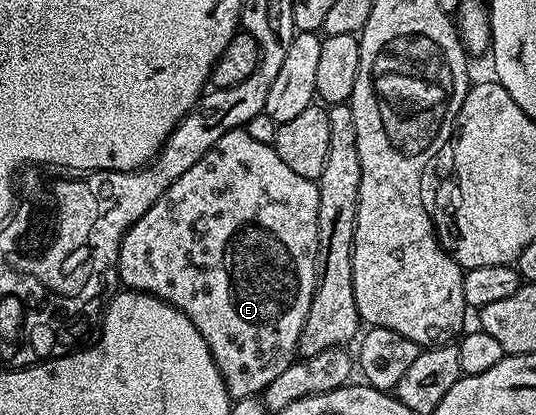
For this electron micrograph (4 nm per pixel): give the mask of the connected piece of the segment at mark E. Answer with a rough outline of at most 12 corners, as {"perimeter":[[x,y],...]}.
{"perimeter":[[246,128],[127,228],[117,277],[227,393],[297,360],[318,184]]}

